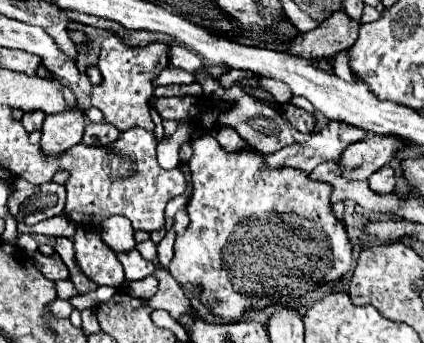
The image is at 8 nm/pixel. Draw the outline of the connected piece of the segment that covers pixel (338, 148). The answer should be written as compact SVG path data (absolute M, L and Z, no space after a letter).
M330 123L320 131L314 131L312 137L304 143L294 143L276 153L268 153L264 157L264 163L272 169L292 167L310 173L316 165L324 161L334 161L346 149L346 145L364 137L366 131L360 127L352 127L346 123Z

